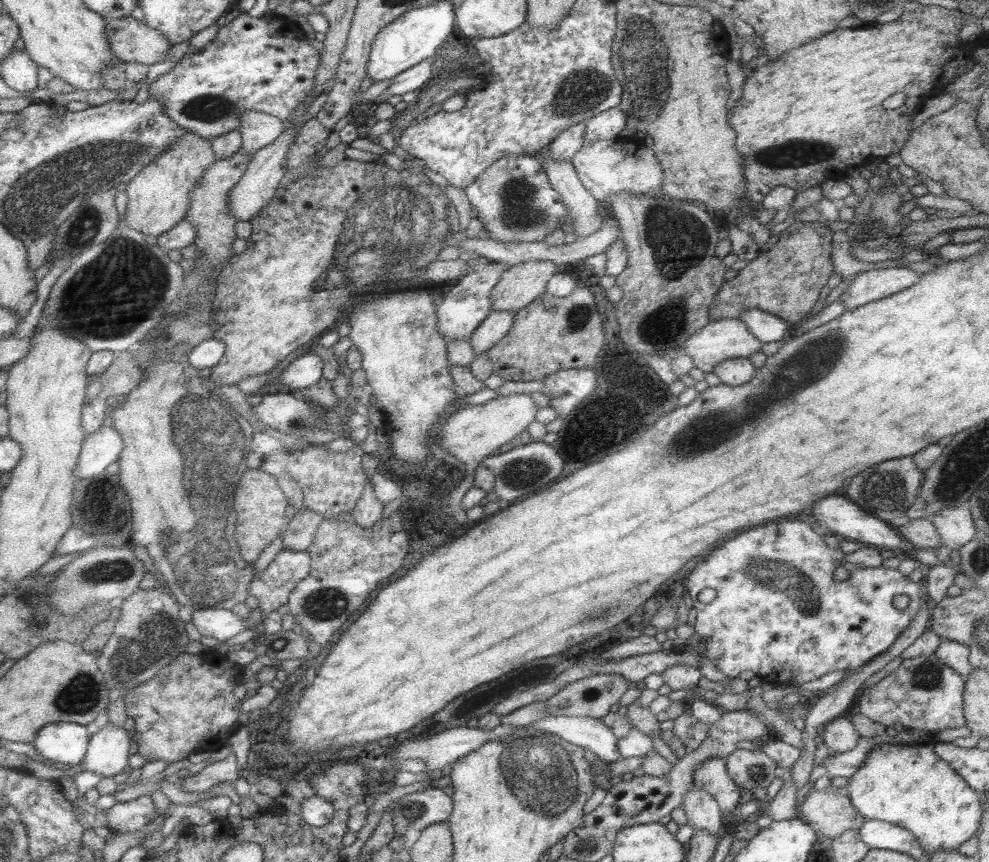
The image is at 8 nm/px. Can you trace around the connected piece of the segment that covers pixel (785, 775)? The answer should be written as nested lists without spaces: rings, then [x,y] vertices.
[[[779,768],[778,775],[784,780],[777,795],[769,799],[764,812],[772,816],[772,822],[780,820],[794,820],[800,816],[796,805],[797,786],[788,768]]]

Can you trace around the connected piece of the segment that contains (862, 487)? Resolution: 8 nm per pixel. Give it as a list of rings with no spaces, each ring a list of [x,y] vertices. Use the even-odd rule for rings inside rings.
[[[911,456],[892,458],[876,466],[868,466],[860,474],[856,474],[850,486],[846,488],[846,496],[852,498],[852,502],[856,502],[870,514],[889,522],[892,518],[906,514],[908,508],[919,496],[924,480],[924,469],[918,468]]]

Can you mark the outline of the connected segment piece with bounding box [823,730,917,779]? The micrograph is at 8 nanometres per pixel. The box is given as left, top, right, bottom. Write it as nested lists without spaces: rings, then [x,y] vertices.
[[[909,730],[901,731],[896,736],[890,736],[884,734],[882,736],[873,737],[861,737],[858,741],[858,745],[853,750],[848,752],[836,753],[830,758],[824,760],[824,767],[827,769],[828,778],[834,778],[834,776],[846,776],[850,778],[854,773],[858,772],[858,768],[862,762],[866,762],[866,756],[874,750],[874,746],[880,746],[880,744],[915,744],[915,740],[910,740],[908,736]]]

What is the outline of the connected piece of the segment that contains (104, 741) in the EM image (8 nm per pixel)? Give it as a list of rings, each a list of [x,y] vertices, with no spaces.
[[[107,724],[97,734],[90,736],[87,754],[80,762],[82,765],[82,772],[96,772],[102,778],[112,778],[116,774],[127,771],[136,760],[130,756],[130,737],[129,733],[124,727],[116,727],[116,725]]]

